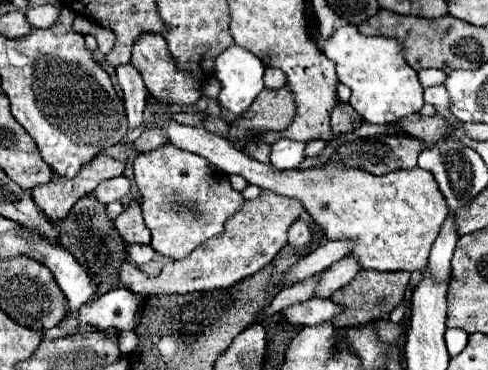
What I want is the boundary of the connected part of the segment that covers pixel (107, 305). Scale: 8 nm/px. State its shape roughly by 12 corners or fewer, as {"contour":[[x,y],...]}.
{"contour":[[111,290],[79,309],[79,331],[133,329],[141,295]]}

